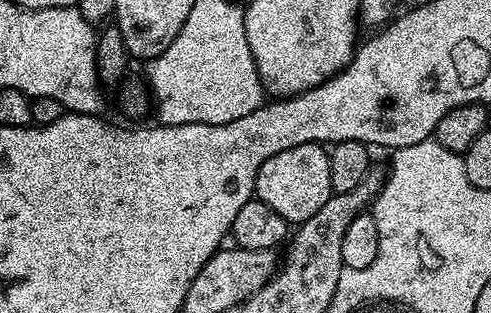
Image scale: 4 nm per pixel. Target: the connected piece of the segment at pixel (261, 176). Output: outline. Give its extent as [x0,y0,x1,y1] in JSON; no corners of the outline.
[254,143,332,225]

